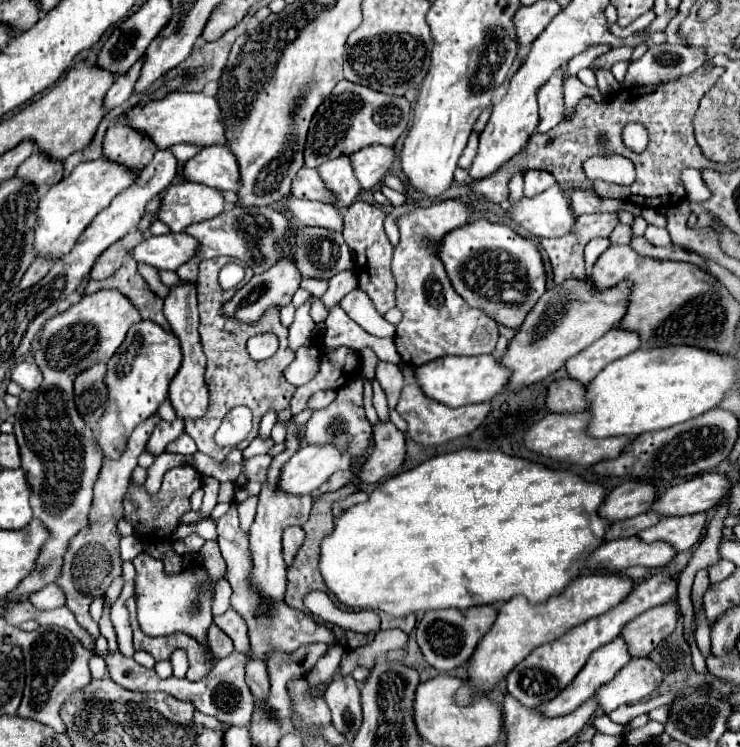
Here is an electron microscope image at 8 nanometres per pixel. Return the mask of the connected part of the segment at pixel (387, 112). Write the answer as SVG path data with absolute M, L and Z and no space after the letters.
M342 80L336 84L330 96L324 98L324 102L312 118L308 138L304 144L304 164L310 168L318 168L326 160L348 156L370 144L382 144L392 148L400 134L406 130L408 118L410 102L404 96L382 94L372 88Z

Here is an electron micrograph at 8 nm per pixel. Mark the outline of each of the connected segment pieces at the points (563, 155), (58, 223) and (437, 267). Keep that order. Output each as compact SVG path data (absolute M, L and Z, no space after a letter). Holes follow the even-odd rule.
M716 66L710 68L710 70L708 70L708 68L700 68L700 72L694 72L692 76L684 76L684 78L680 78L680 80L676 80L676 82L668 82L668 84L654 86L652 90L640 94L638 98L636 98L636 94L632 94L632 90L622 90L622 92L618 92L612 100L608 100L608 102L604 102L604 104L600 104L600 106L594 104L590 98L582 98L580 104L576 106L576 112L574 112L572 120L560 122L556 128L548 130L546 134L540 134L540 132L532 134L530 140L528 140L528 144L526 144L526 148L524 148L522 152L518 152L514 158L510 158L508 162L504 162L494 174L490 174L490 176L486 176L486 178L482 178L482 180L470 182L470 188L472 188L478 196L482 196L484 200L488 200L488 202L492 202L492 204L502 204L502 202L508 200L508 180L510 180L510 176L516 172L516 168L518 168L518 170L530 170L530 168L548 170L550 174L554 174L554 178L556 178L558 182L564 182L564 180L584 180L586 174L584 174L584 170L582 170L582 164L584 164L590 156L596 156L596 154L598 154L598 156L600 156L600 154L620 154L620 156L626 156L628 160L634 162L634 166L636 166L636 180L634 180L634 184L630 184L630 186L620 186L620 184L610 184L610 182L604 182L604 180L594 180L594 188L596 188L596 192L598 192L602 198L626 200L626 202L636 204L636 206L640 206L640 208L644 208L644 206L650 206L650 208L676 206L676 204L680 204L680 202L686 198L686 194L684 194L684 184L682 184L682 180L680 180L680 170L682 170L682 168L688 168L688 166L692 166L692 168L696 168L696 170L706 168L706 166L712 166L712 164L704 158L704 154L702 154L702 150L700 150L700 146L698 146L698 142L696 142L696 138L694 138L692 118L694 118L694 114L696 114L696 110L698 110L700 98L716 84L716 80L718 80L722 74L724 74L724 68L716 68ZM628 122L642 122L642 124L648 128L650 144L648 144L648 148L646 148L644 154L634 154L634 152L630 152L630 150L624 146L624 142L622 142L622 128L624 128ZM598 136L606 136L606 138L608 138L608 146L606 146L606 148L602 148L602 146L596 142Z
M98 158L92 162L82 162L72 170L70 176L62 178L58 184L54 184L38 202L36 216L38 222L34 226L34 252L38 258L64 258L80 238L80 234L88 228L92 218L108 208L112 198L128 188L132 180L136 178L136 172L128 168L120 168L120 164Z
M460 200L432 202L428 208L416 208L396 218L400 244L394 248L392 272L396 278L396 306L402 310L402 322L396 326L394 344L408 366L420 366L440 356L480 356L492 354L498 342L498 324L464 302L452 288L440 260L432 258L426 244L440 240L444 232L466 224L472 210Z

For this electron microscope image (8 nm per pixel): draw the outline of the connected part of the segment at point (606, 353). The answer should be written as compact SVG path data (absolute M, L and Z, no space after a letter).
M618 328L608 330L600 340L578 352L576 356L566 360L566 372L570 378L590 384L594 376L616 358L622 358L640 348L640 340L632 336L632 332L620 332Z

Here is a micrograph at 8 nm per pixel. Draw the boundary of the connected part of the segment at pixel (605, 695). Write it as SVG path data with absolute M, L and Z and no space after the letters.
M650 658L630 660L610 682L596 690L598 706L608 714L622 704L634 704L648 698L662 680L662 670Z

